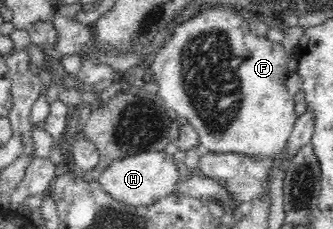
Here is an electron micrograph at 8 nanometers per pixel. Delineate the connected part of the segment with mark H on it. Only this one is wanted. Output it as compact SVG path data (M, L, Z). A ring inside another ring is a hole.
M146 151L138 155L126 156L113 161L100 175L101 186L118 202L130 206L146 206L175 194L180 171L174 156L162 151Z

